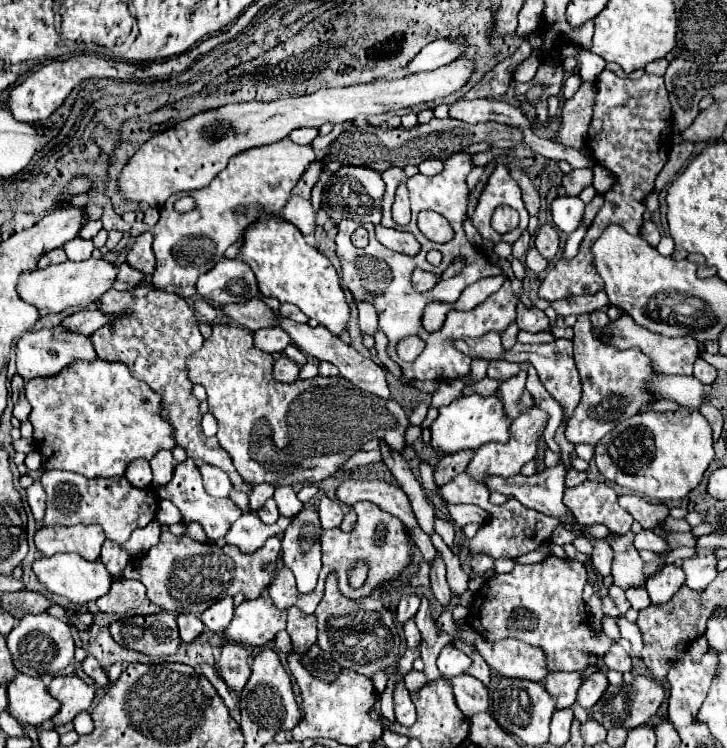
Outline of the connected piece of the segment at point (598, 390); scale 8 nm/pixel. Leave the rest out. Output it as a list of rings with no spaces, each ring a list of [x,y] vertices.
[[[589,315],[577,317],[577,323],[573,327],[575,337],[575,363],[581,375],[583,383],[583,397],[573,411],[573,417],[567,421],[565,437],[569,443],[587,443],[597,445],[613,427],[617,427],[621,421],[629,419],[631,415],[639,413],[643,405],[647,405],[653,395],[645,391],[649,375],[653,375],[651,361],[641,353],[641,349],[625,349],[617,351],[611,345],[601,343],[591,333],[591,321]]]

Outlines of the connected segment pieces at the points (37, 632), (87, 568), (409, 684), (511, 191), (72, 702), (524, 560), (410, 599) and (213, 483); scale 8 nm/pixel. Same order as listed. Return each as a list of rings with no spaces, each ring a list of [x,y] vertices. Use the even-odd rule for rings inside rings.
[[[49,613],[25,615],[23,619],[19,619],[13,631],[7,635],[7,647],[11,651],[15,669],[31,677],[59,675],[59,671],[63,671],[71,663],[73,653],[75,653],[75,643],[73,643],[69,625],[61,619],[51,617]]]
[[[57,553],[53,557],[39,557],[33,563],[33,573],[37,575],[37,579],[55,595],[61,595],[69,601],[73,601],[75,605],[85,605],[89,601],[99,599],[101,595],[105,595],[113,583],[113,577],[107,573],[105,565],[97,559],[97,561],[85,561],[79,555],[69,555],[69,553]]]
[[[411,669],[407,675],[405,675],[405,687],[413,693],[413,691],[417,691],[419,687],[423,687],[427,683],[427,677],[425,677],[425,673],[421,673],[421,671],[415,671],[415,669]]]
[[[497,163],[497,169],[493,171],[493,175],[489,177],[489,183],[485,187],[485,191],[481,193],[479,197],[479,205],[471,217],[475,229],[481,233],[483,239],[489,239],[493,243],[499,243],[499,241],[507,241],[507,243],[515,243],[519,239],[519,235],[527,229],[527,221],[529,221],[529,213],[523,205],[523,199],[521,199],[521,189],[519,185],[511,179],[509,175],[509,169],[503,165],[503,163]],[[499,205],[509,205],[513,209],[519,211],[519,227],[509,231],[509,233],[503,233],[499,235],[493,227],[491,227],[491,215],[493,211],[499,207]]]
[[[61,675],[51,681],[49,693],[51,693],[51,697],[55,697],[61,703],[61,709],[51,719],[53,725],[71,723],[79,711],[89,709],[89,705],[93,703],[93,697],[95,697],[95,689],[89,687],[83,679],[61,677]]]
[[[533,551],[529,552],[523,556],[520,556],[518,558],[515,558],[514,561],[521,564],[534,564],[539,563],[545,559],[545,555],[547,556],[549,553],[544,551]]]
[[[407,593],[401,597],[397,605],[397,621],[403,625],[411,615],[415,615],[419,609],[419,597],[415,593]]]
[[[201,463],[199,471],[203,475],[203,485],[209,495],[213,495],[213,497],[227,497],[229,495],[231,481],[225,471],[221,471],[219,467],[207,465],[207,463]]]

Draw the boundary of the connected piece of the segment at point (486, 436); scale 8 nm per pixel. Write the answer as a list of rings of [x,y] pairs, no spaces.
[[[469,395],[455,399],[451,405],[439,409],[439,417],[431,425],[431,447],[435,451],[459,453],[465,449],[479,449],[485,443],[507,443],[509,441],[509,421],[503,415],[503,405],[497,397]]]

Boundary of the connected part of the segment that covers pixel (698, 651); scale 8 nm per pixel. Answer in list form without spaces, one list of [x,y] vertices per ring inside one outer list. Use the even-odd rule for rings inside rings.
[[[701,635],[699,639],[695,639],[695,641],[691,643],[691,647],[689,647],[689,655],[693,657],[693,661],[701,659],[701,657],[703,657],[707,651],[709,651],[709,645],[707,645],[705,635]]]

